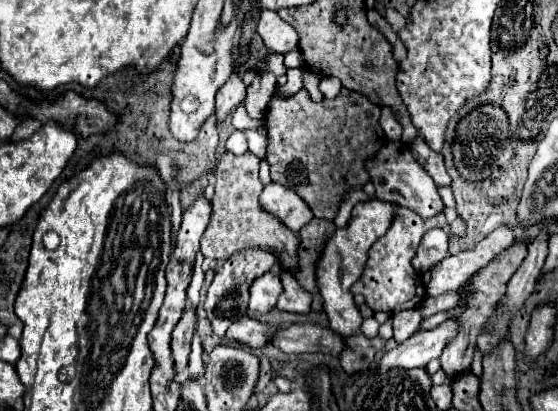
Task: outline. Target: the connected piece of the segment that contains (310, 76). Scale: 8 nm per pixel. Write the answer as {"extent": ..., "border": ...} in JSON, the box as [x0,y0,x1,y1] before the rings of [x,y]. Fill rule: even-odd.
{"extent":[303,69,324,101],"border":[[[309,69],[308,71],[303,71],[303,87],[307,89],[310,97],[312,97],[314,101],[322,101],[322,99],[324,99],[319,90],[319,81],[320,75],[315,75],[315,73]]]}

